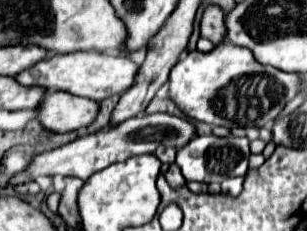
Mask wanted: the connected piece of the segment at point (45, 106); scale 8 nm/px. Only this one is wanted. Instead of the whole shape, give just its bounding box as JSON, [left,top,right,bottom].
[38,92,98,132]

